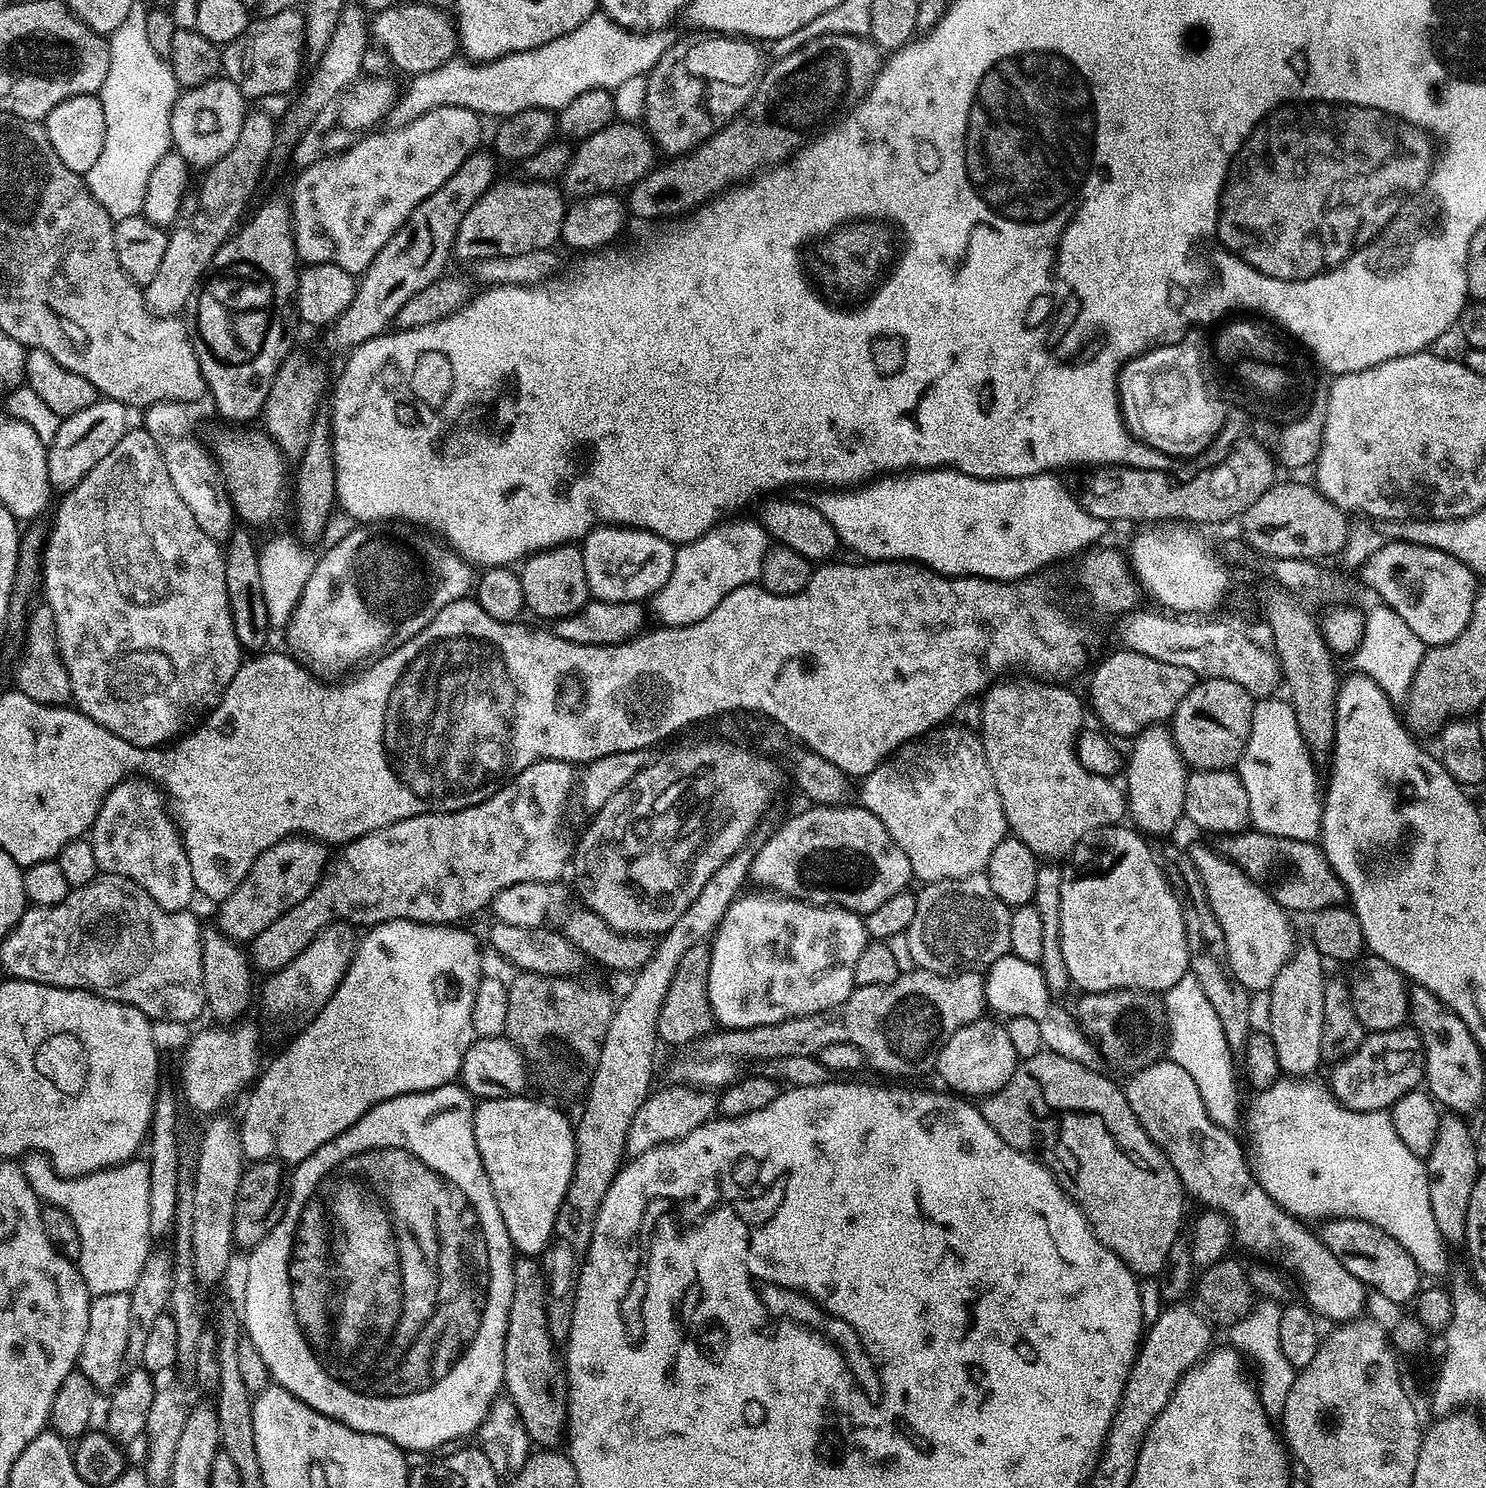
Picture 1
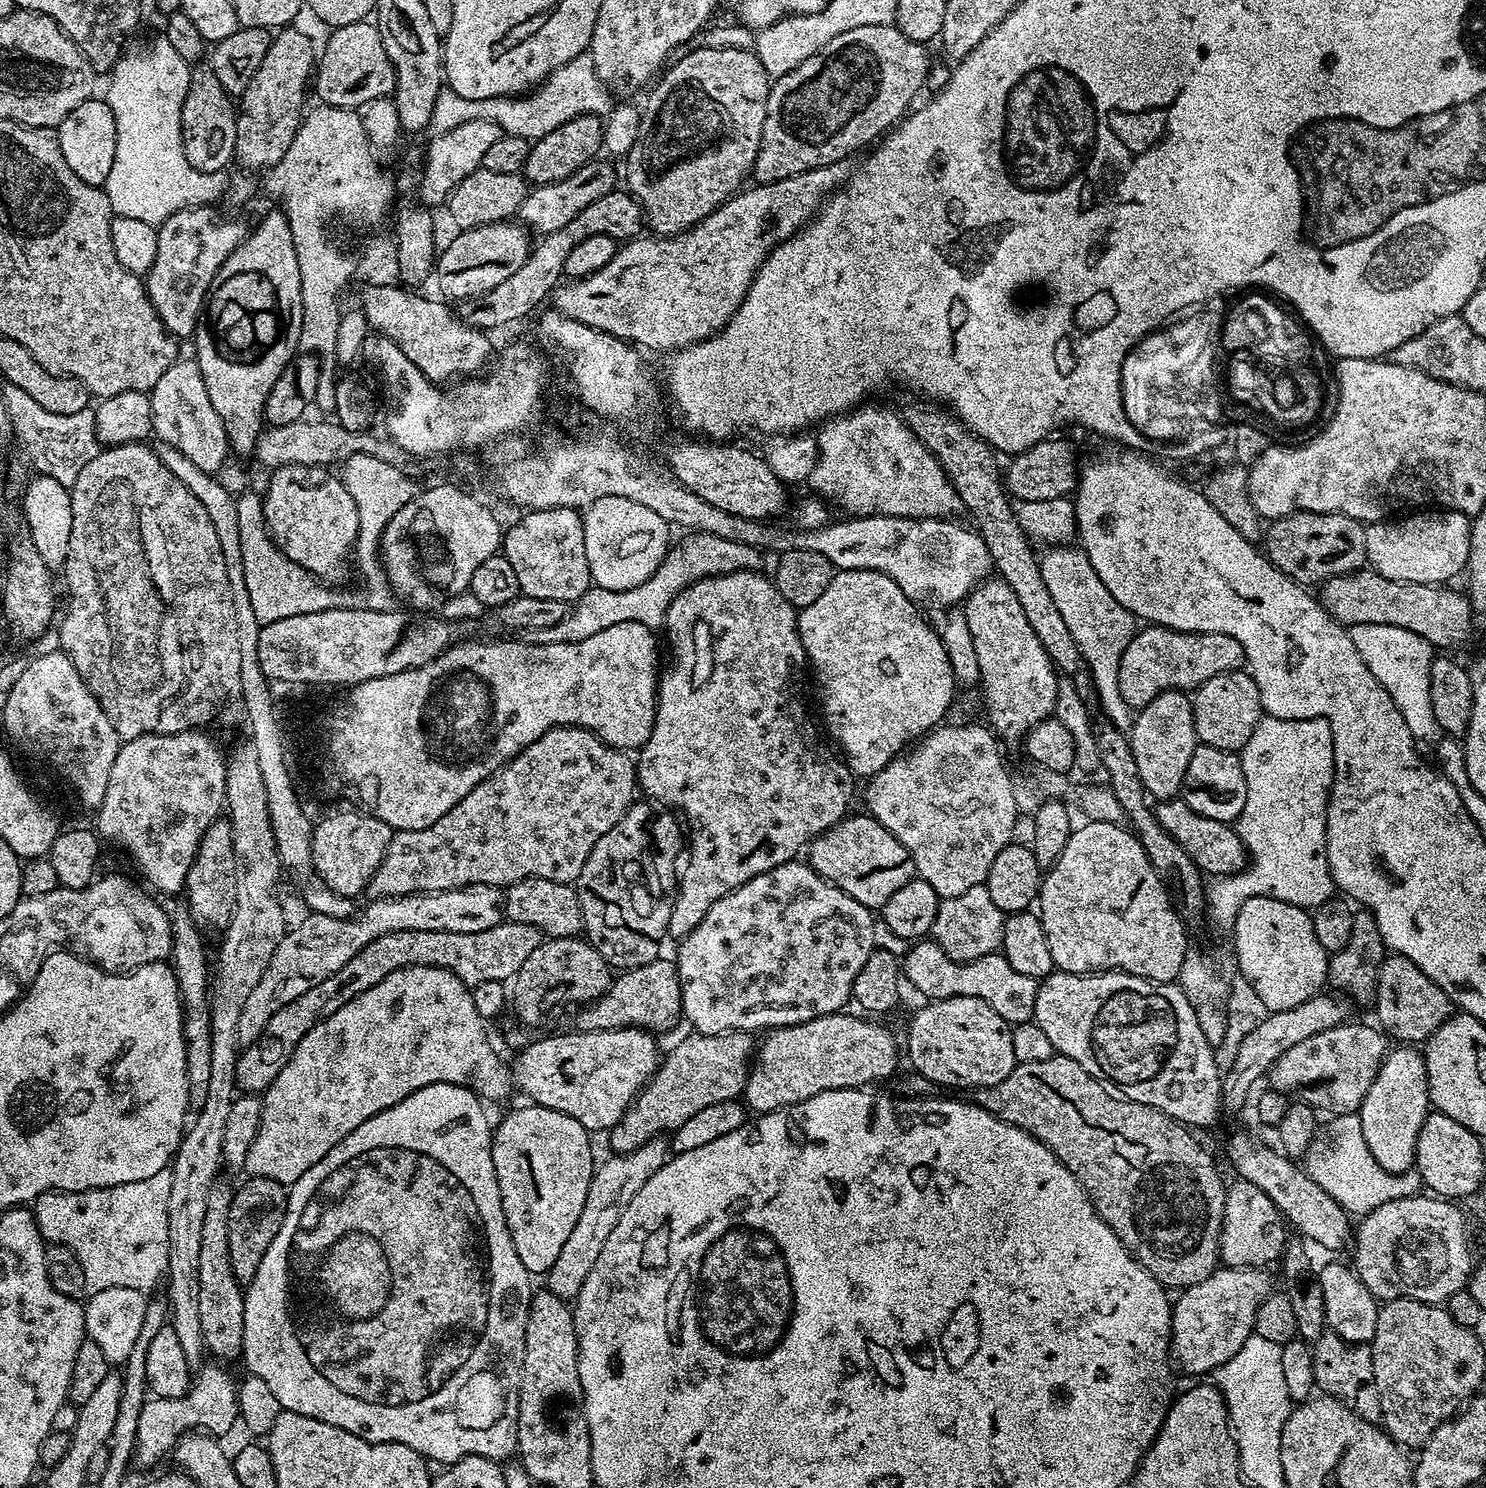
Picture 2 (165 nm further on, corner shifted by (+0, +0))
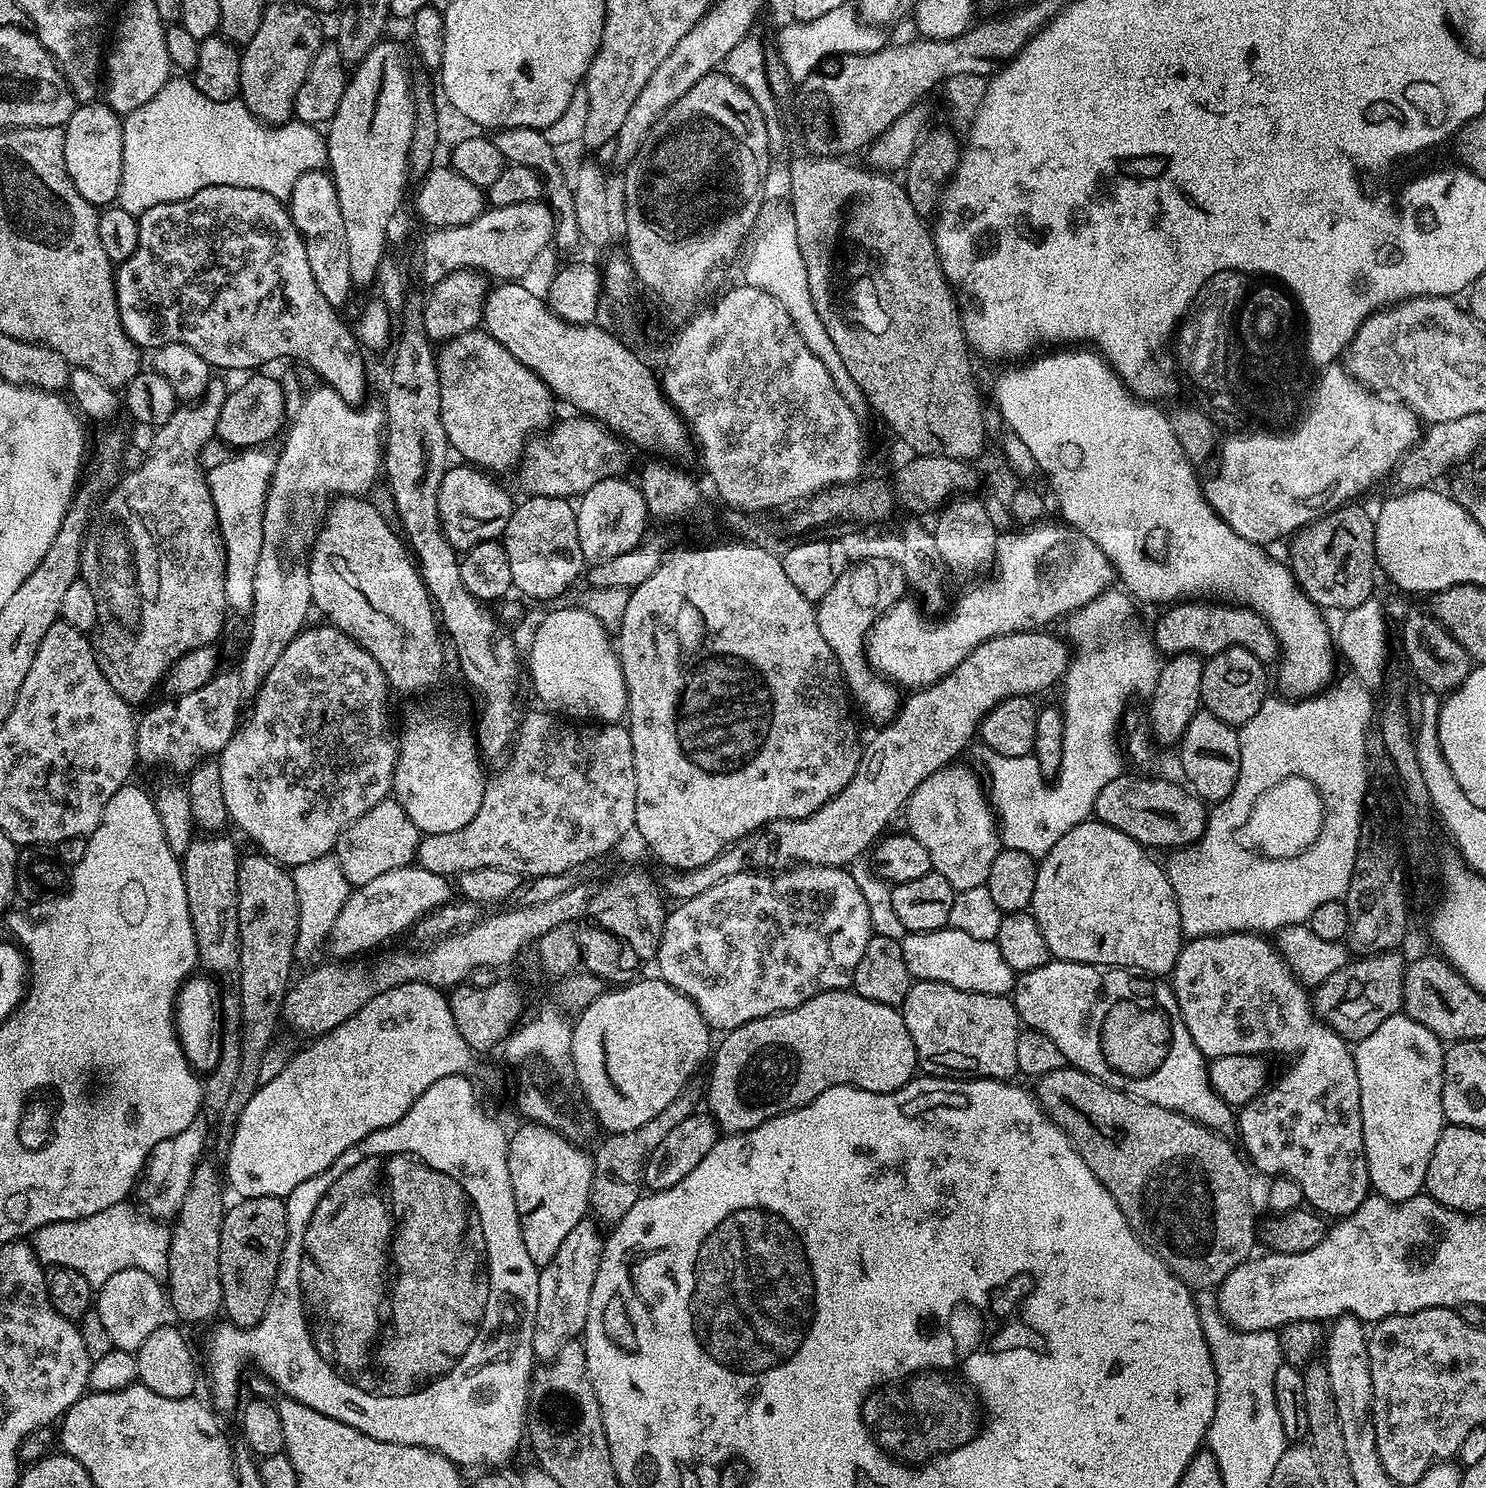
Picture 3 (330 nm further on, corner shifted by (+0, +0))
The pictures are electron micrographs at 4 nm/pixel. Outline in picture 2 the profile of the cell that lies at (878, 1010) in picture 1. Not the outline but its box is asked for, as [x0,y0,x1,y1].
[606,1031,754,1153]

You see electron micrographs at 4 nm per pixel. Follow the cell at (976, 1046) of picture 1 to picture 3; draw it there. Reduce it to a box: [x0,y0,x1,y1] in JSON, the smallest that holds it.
[902,978,1022,1081]

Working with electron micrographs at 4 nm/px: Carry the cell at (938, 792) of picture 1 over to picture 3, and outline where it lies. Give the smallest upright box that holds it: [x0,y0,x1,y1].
[906,766,1002,892]

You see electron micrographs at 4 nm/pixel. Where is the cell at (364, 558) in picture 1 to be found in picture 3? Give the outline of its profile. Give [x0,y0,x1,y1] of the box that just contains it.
[438,466,514,550]

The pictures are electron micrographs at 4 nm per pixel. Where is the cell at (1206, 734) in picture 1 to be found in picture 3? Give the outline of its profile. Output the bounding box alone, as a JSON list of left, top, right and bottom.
[1201,646,1270,726]

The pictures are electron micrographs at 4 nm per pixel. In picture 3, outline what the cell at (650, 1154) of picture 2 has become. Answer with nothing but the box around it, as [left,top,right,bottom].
[532,1219,605,1361]

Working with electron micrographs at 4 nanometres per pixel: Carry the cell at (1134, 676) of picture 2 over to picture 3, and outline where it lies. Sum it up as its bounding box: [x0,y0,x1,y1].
[1154,602,1280,662]

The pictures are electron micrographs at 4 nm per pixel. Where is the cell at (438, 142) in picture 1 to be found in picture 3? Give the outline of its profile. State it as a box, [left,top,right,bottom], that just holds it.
[491,128,582,252]

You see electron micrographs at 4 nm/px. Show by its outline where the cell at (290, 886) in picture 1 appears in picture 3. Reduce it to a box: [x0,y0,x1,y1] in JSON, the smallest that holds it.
[334,798,422,886]

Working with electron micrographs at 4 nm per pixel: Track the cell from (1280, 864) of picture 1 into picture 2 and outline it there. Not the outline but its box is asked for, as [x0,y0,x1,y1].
[1154,798,1250,877]

